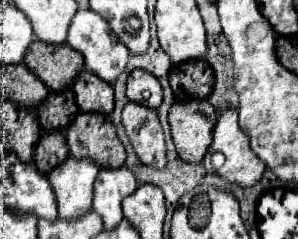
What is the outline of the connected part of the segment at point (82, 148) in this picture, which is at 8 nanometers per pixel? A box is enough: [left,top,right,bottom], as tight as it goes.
[66,112,126,168]

